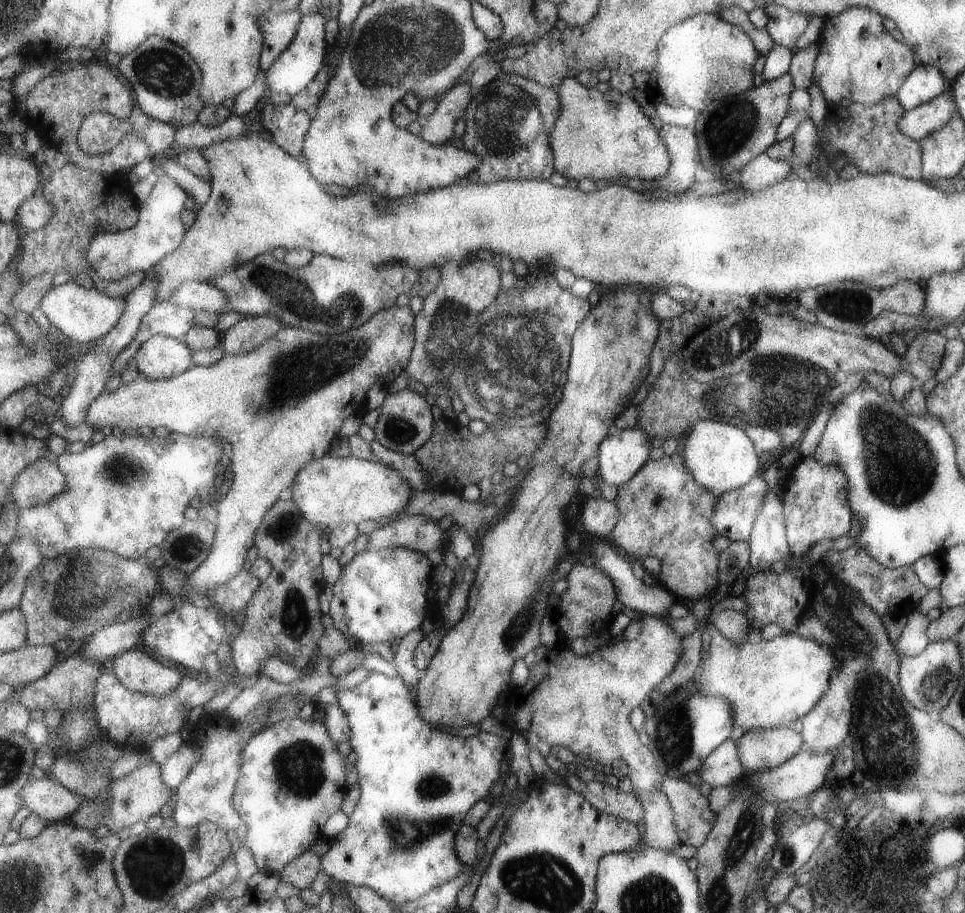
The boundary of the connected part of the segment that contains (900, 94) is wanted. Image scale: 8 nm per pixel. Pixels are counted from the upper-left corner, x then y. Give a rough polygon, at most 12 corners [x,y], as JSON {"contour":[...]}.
{"contour":[[915,65],[894,94],[904,111],[947,91],[936,66]]}

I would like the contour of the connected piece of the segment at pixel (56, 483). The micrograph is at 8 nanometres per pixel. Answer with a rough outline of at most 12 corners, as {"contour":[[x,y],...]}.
{"contour":[[37,459],[17,475],[10,494],[21,510],[66,489],[58,463]]}

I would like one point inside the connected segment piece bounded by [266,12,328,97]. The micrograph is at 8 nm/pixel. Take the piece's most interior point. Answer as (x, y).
(302, 60)

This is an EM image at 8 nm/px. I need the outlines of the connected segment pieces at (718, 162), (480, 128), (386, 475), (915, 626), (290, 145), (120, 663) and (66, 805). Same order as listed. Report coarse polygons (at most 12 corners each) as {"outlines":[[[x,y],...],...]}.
{"outlines":[[[784,72],[707,104],[692,124],[702,166],[727,176],[775,142]],[[503,72],[467,106],[467,178],[549,180],[558,89]],[[329,452],[292,499],[329,530],[403,514],[412,484],[394,468]],[[909,613],[894,651],[899,657],[919,654],[929,642],[927,615]],[[268,102],[262,126],[285,152],[303,156],[312,112]],[[147,650],[106,665],[125,688],[163,696],[185,678]],[[51,776],[33,779],[24,806],[50,823],[70,821],[82,795]]]}

